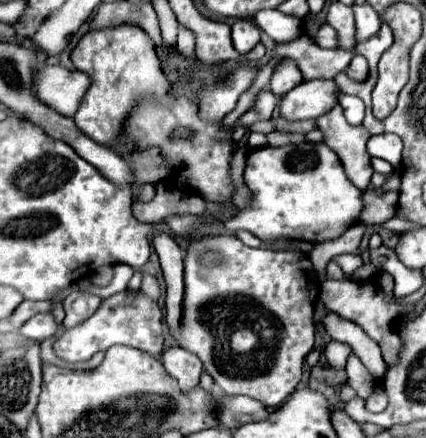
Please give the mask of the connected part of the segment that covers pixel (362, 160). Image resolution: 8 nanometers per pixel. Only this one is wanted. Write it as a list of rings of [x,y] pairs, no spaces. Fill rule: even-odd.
[[[339,105],[321,115],[317,119],[317,127],[325,133],[325,143],[339,155],[345,175],[351,179],[351,183],[355,183],[357,189],[365,191],[373,175],[369,161],[371,157],[365,149],[369,131],[365,131],[363,125],[349,125]]]

